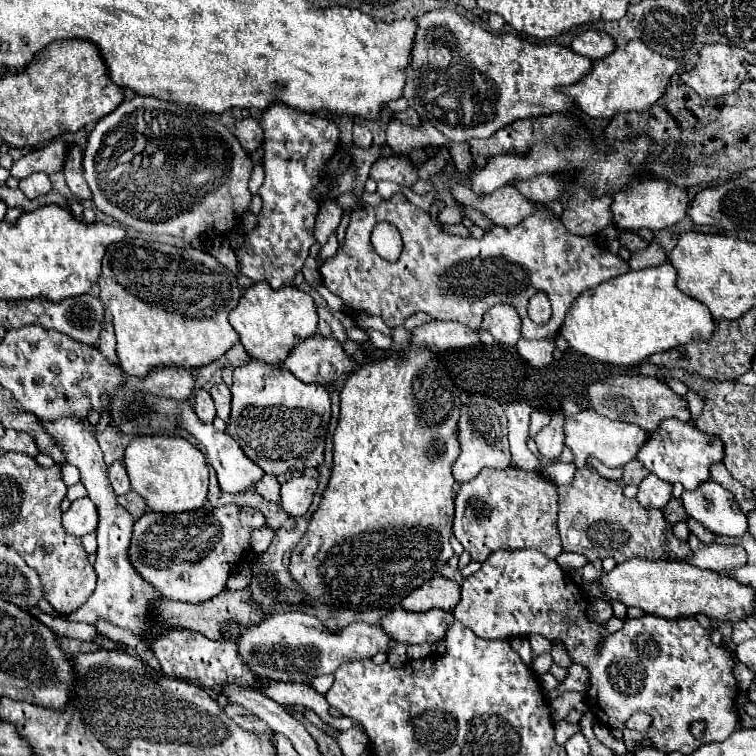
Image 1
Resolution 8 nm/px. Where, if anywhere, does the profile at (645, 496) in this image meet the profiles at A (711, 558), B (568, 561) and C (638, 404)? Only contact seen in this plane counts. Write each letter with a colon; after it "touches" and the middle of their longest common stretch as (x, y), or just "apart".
A: apart
B: apart
C: apart

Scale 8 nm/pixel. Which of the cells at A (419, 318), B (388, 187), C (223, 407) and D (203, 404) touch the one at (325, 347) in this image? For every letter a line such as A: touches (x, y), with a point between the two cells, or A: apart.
A: apart
B: apart
C: apart
D: apart

